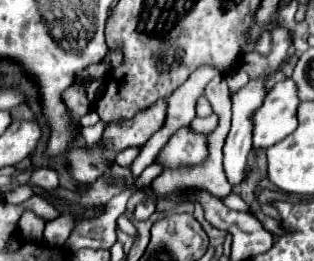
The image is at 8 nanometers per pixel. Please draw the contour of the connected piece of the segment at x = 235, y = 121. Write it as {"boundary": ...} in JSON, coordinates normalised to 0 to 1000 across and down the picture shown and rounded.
{"boundary":[[[847,295],[796,303],[764,349],[739,356],[739,487],[713,556],[713,655],[739,709],[777,686],[783,609],[803,579],[803,433],[847,372]]]}

